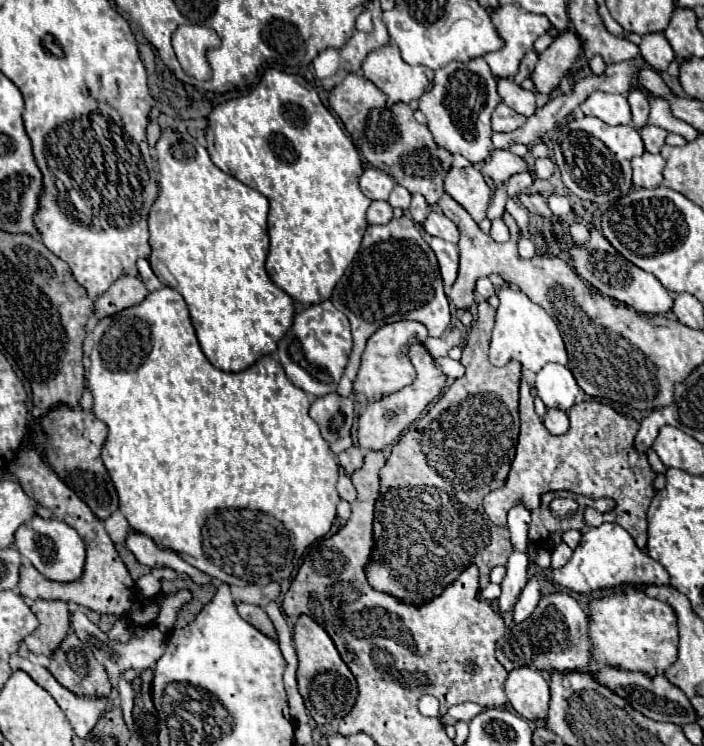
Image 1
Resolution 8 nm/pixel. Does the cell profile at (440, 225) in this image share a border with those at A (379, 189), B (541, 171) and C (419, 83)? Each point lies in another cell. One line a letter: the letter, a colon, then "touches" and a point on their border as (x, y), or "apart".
A: apart
B: apart
C: apart

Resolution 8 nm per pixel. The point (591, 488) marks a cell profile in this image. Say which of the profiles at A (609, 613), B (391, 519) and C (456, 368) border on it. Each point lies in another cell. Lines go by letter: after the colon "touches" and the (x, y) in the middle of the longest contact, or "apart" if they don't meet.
A: apart
B: touches (510, 462)
C: apart

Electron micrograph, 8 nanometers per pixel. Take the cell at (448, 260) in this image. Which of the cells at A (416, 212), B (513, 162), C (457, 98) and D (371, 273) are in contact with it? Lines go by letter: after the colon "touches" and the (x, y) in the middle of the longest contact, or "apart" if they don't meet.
A: apart
B: apart
C: apart
D: touches (437, 265)

